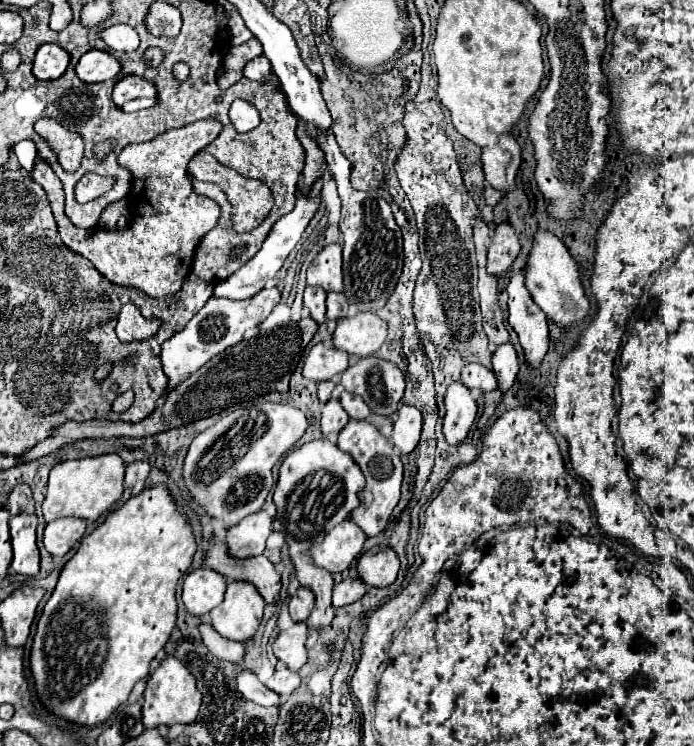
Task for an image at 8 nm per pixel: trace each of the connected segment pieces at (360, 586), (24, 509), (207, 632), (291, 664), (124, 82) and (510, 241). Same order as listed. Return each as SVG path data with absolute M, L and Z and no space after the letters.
M343 579L333 589L333 607L349 605L349 603L361 599L365 595L365 591L367 591L367 587L361 579Z
M17 485L17 487L11 491L11 495L9 495L9 511L11 511L11 515L35 513L33 493L31 493L29 485Z
M201 621L201 623L199 623L199 633L201 633L201 637L203 637L203 645L207 645L209 653L215 655L217 659L235 663L235 661L239 661L239 659L243 657L243 651L245 651L245 649L243 649L243 643L239 643L239 641L229 641L229 639L225 639L225 637L221 637L207 621Z
M293 623L293 627L279 631L273 641L273 653L279 661L283 661L291 671L299 671L307 661L305 651L305 639L307 639L307 625Z
M127 75L119 79L113 87L113 103L117 107L121 107L127 101L139 99L139 97L155 97L155 95L157 95L155 83L145 77L137 77L137 75Z
M507 221L499 223L495 227L495 235L491 237L491 245L487 251L487 271L497 277L503 275L515 261L519 249L521 245L513 227Z

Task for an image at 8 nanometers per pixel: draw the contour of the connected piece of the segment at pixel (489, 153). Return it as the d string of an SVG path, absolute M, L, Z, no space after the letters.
M503 133L499 143L481 153L485 179L499 191L511 191L515 187L515 175L521 165L521 147L511 133Z

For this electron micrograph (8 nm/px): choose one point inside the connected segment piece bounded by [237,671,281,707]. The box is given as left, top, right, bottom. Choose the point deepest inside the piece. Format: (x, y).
(252, 689)

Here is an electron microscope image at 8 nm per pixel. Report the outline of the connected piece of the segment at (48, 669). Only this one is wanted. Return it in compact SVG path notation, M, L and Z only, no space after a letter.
M157 485L153 489L143 489L137 497L131 497L123 507L115 509L113 513L107 515L107 519L91 533L87 535L81 545L79 551L65 563L57 587L53 591L53 595L49 597L49 601L43 607L43 613L37 621L37 631L33 637L33 647L31 647L31 655L29 655L29 669L35 681L35 695L41 701L41 705L45 707L45 711L51 717L63 719L63 721L71 721L79 727L99 727L101 723L105 723L119 705L123 705L133 689L133 685L149 675L149 663L151 659L159 653L159 649L163 649L163 645L167 643L173 627L175 627L175 615L177 615L177 601L175 601L175 587L177 581L181 579L181 575L189 569L191 561L193 561L193 553L195 553L195 537L191 533L191 527L187 523L187 517L183 513L177 511L177 505L169 493L167 487Z

